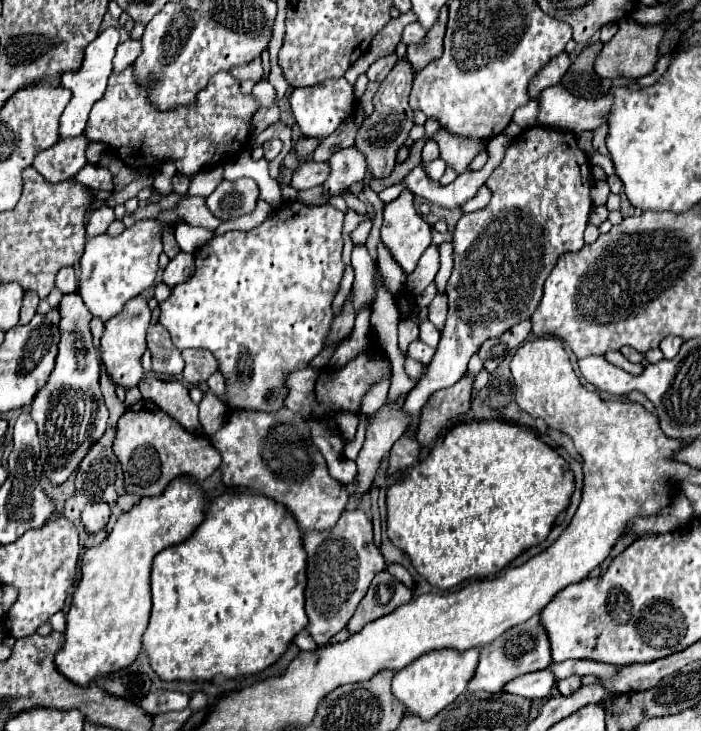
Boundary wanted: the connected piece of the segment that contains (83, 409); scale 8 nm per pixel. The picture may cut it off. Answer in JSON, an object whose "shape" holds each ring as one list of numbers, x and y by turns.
{"shape":[[78,292,66,294,60,302,60,344,54,364,54,372,46,382,46,388,34,396,30,404,30,416,38,424,40,438,40,456,44,472,56,484,62,484,82,462,90,446,100,440,106,430,108,410,100,394,100,362,98,348,92,344,90,336,92,314,86,308]]}

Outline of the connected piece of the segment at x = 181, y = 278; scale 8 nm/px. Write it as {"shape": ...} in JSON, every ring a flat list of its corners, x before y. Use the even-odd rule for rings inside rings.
{"shape":[[178,252,174,260,170,260,168,268,164,270,164,284,176,286,186,282,194,274,194,256,186,252]]}

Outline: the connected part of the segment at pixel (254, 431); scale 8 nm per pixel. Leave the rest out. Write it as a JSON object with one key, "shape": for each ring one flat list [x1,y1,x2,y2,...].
{"shape":[[288,408,276,414,232,414,224,428,212,436,212,444,222,454,220,472,224,484,246,486,284,504,304,532,334,528,346,510,350,492,328,474,326,462,312,444,304,420,288,412]]}

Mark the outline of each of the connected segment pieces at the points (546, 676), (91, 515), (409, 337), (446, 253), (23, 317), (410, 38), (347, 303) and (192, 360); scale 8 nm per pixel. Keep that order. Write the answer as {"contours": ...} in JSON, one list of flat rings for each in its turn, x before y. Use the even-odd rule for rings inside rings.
{"contours":[[[550,668,546,670,538,670,538,672,530,672,524,676,518,676,514,680,510,680,510,684,504,686,504,692,522,696,522,698,532,698,532,700,540,700,546,698,550,694,550,690,556,686,556,676]],[[92,502,92,504,86,504,86,508,82,510,82,524,90,534,96,534,96,532,106,528,108,516,110,516,110,506,108,504]],[[410,318,408,320,402,320,398,324,398,338,400,338,400,350,406,352,408,344,418,338,418,322,414,322]],[[444,242,444,244,440,244,440,270,434,278,434,284,440,292,444,292,446,282,450,278,450,272,452,272,452,244]],[[26,292,24,296,24,304,22,304,22,310,20,310,20,324,28,324,34,314,36,314,36,308,38,308,38,296,34,292]],[[414,22,414,24,408,24,408,26,404,28,402,42,404,42,406,46,410,46,410,44,418,44,424,36,426,36,426,30,424,30,418,22]],[[350,290,350,294,346,296,346,300,344,300,344,304,342,304,340,314,334,318,332,336,330,336,328,344,334,344,334,342,342,340,346,334,350,334,352,328,354,328,354,318,356,318,356,312,354,312,354,308,352,308,352,290]],[[198,348,182,350,182,358,186,362,186,368,182,372,186,382,192,382,192,384,206,382,218,370,216,358,206,350,198,350]]]}

